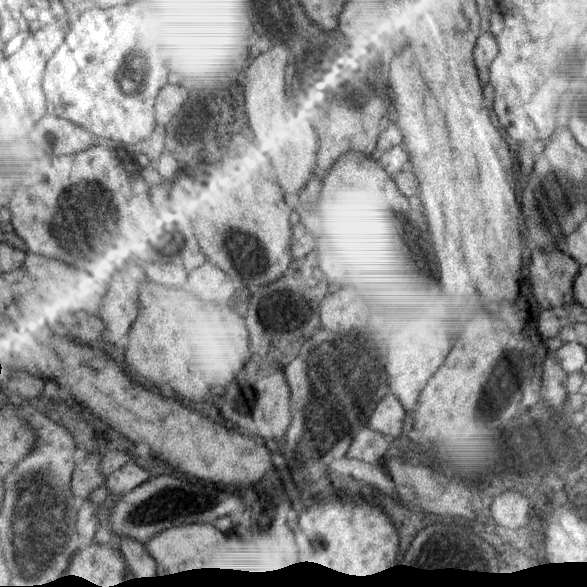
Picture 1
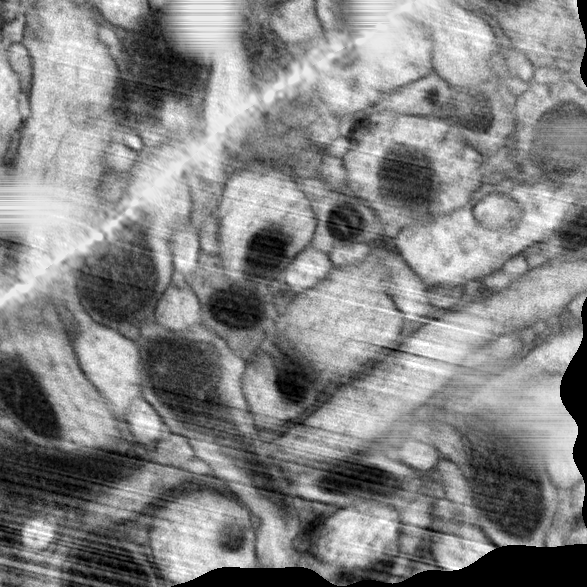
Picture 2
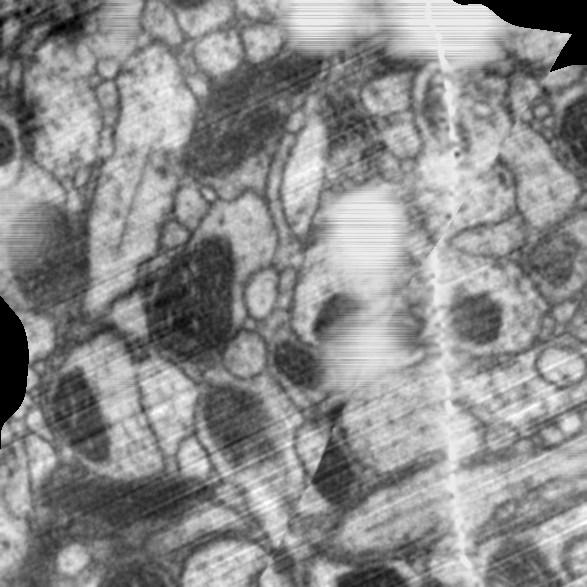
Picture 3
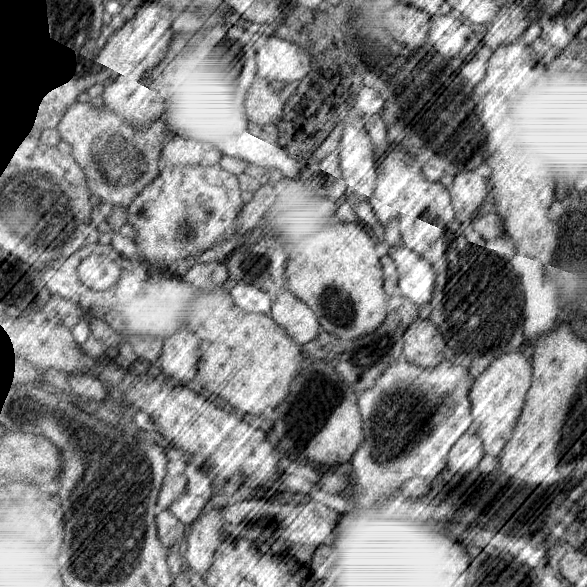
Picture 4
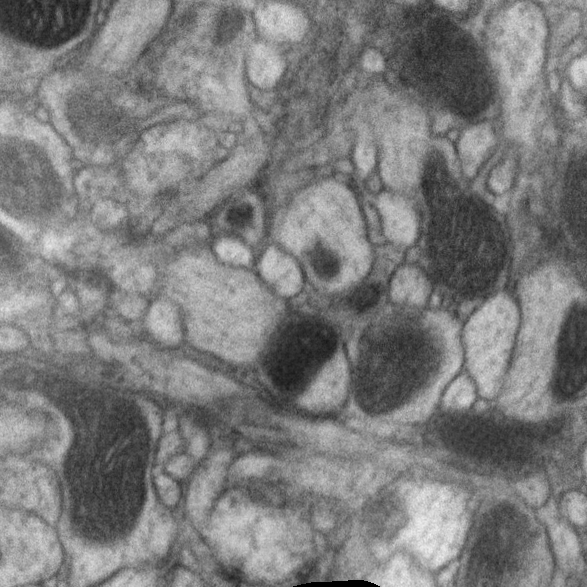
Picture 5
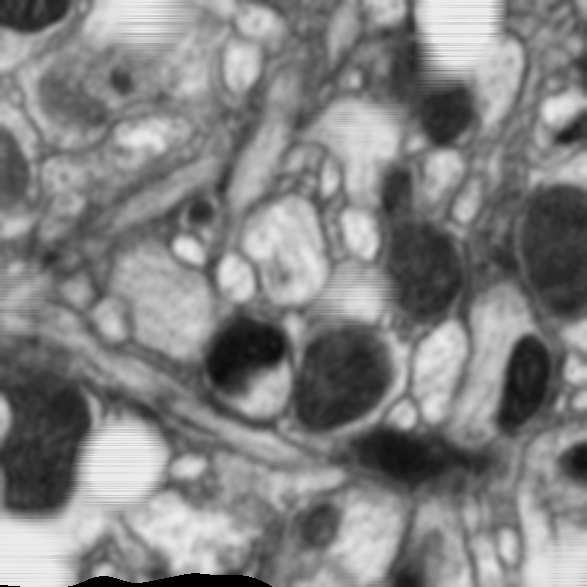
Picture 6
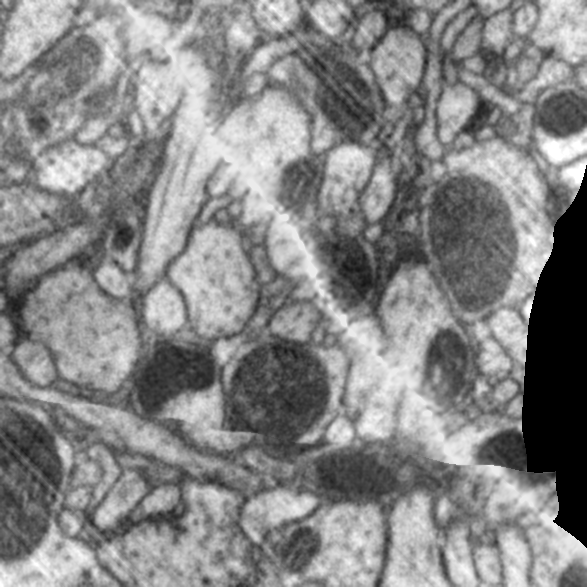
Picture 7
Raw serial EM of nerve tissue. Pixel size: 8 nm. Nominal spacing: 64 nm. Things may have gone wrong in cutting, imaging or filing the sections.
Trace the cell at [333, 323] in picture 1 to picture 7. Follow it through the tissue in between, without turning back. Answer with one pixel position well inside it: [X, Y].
[296, 322]

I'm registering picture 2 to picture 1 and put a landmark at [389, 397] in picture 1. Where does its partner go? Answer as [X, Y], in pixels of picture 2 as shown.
[145, 405]

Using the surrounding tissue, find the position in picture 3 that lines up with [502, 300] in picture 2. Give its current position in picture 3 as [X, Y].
[552, 452]

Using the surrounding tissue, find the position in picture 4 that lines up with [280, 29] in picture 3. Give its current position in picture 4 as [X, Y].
[393, 9]

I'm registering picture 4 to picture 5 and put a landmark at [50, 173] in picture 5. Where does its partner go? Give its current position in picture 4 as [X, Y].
[71, 207]

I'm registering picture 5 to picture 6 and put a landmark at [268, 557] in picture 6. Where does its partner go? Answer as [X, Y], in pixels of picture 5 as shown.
[341, 547]

